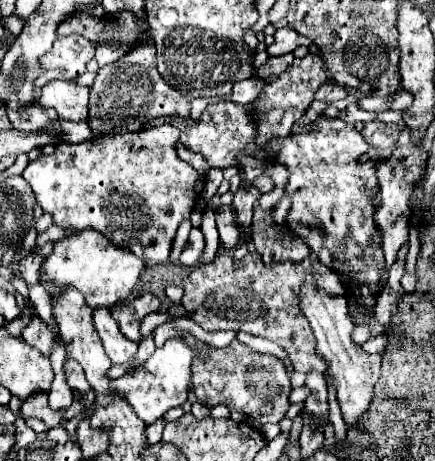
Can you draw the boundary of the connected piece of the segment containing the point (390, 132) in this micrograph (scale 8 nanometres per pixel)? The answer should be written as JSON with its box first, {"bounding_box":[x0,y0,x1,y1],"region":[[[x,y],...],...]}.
{"bounding_box":[360,121,400,161],"region":[[[372,121],[365,123],[362,131],[365,141],[370,145],[370,152],[360,157],[360,161],[378,159],[378,157],[390,157],[396,145],[396,137],[400,135],[400,125],[396,123],[382,123]]]}

